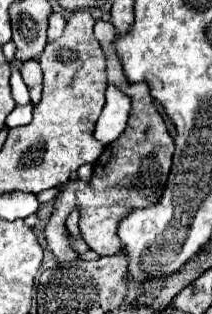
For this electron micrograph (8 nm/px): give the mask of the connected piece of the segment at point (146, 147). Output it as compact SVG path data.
M107 21L95 23L95 37L99 39L105 55L107 55L107 79L109 83L123 89L131 99L131 113L125 131L105 147L101 157L93 165L93 177L91 181L83 179L69 179L59 185L59 195L55 197L53 213L43 229L43 237L47 241L49 251L55 255L55 259L61 261L73 261L79 259L79 253L71 247L69 231L65 227L65 219L73 209L79 209L79 229L83 235L83 241L99 255L115 255L121 251L121 243L117 239L117 225L129 211L137 207L149 207L159 201L159 195L163 193L163 187L167 183L171 157L173 157L173 139L167 133L165 121L161 113L157 111L153 97L149 95L147 83L123 83L121 85L121 63L117 55L113 53L111 39L115 37L115 27Z

